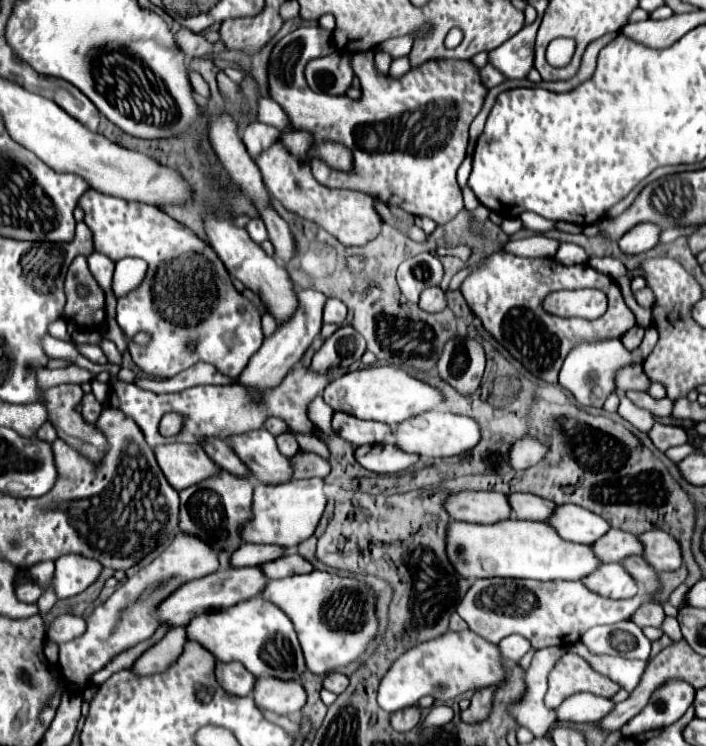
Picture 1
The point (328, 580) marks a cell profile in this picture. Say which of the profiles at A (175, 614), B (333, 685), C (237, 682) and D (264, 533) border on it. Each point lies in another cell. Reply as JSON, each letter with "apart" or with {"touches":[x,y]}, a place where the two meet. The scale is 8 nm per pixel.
{"A":{"touches":[265,587]},"B":{"touches":[333,671]},"C":"apart","D":"apart"}

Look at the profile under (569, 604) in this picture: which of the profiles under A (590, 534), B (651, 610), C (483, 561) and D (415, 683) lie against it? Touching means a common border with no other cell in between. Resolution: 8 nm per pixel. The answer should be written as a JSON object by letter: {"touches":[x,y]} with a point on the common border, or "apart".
{"A":"apart","B":{"touches":[644,603]},"C":{"touches":[527,578]},"D":{"touches":[482,637]}}

